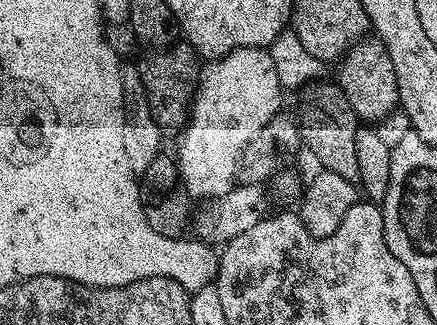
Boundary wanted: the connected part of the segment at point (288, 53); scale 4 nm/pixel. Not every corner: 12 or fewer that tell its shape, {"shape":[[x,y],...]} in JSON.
{"shape":[[292,31],[201,66],[176,160],[191,198],[324,64]]}

